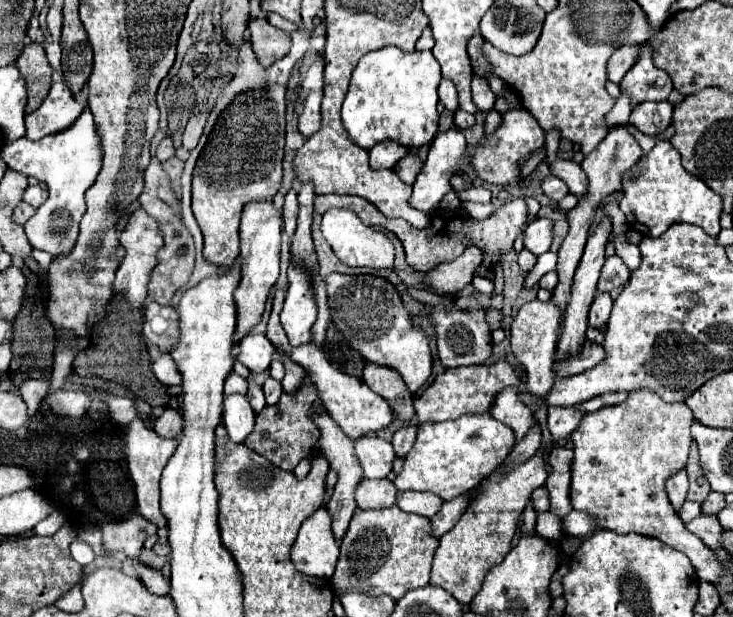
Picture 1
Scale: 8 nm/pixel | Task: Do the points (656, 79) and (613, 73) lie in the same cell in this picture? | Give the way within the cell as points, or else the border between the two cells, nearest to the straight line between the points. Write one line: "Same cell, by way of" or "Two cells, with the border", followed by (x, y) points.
Two cells, with the border (620, 85), (621, 81), (625, 78), (626, 72), (629, 72), (631, 70), (631, 67), (634, 67), (635, 63), (638, 60), (640, 60), (640, 46)

